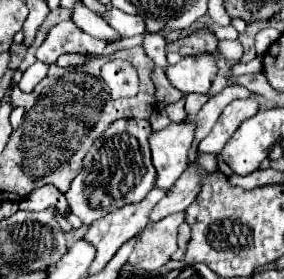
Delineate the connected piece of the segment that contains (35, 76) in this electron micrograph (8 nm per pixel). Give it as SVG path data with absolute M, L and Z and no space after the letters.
M39 61L33 63L33 65L23 73L23 77L21 77L21 81L19 81L19 87L21 87L23 91L27 91L27 93L33 91L33 87L47 77L49 67L51 67L51 65L45 65L45 67L39 65Z

